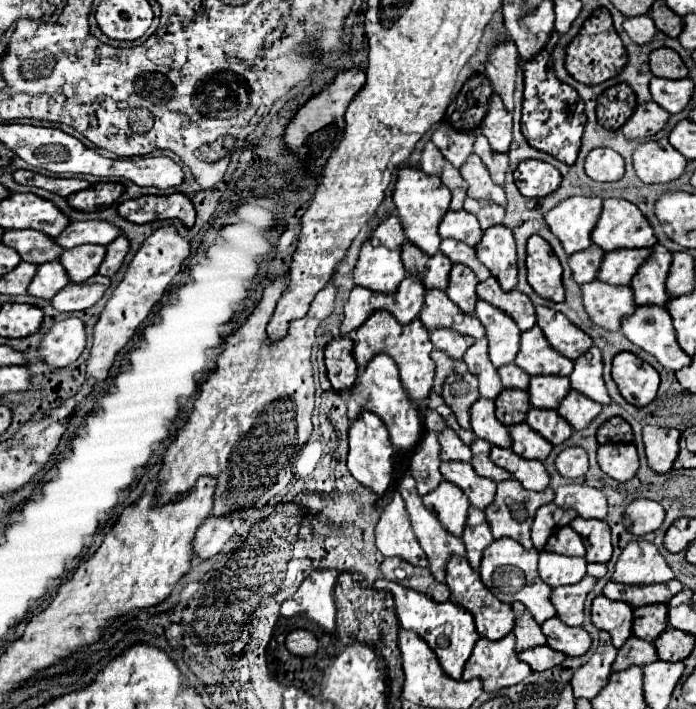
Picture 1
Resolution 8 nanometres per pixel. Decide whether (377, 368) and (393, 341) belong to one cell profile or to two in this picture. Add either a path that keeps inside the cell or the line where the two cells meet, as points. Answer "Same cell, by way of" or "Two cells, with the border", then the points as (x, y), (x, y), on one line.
Two cells, with the border (360, 371), (363, 371), (376, 355), (387, 353), (396, 361), (402, 385), (408, 392), (410, 399), (422, 409)

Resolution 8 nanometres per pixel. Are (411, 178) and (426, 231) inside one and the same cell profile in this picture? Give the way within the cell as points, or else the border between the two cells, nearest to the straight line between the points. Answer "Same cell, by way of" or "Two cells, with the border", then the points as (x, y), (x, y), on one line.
Same cell, by way of (424, 232)

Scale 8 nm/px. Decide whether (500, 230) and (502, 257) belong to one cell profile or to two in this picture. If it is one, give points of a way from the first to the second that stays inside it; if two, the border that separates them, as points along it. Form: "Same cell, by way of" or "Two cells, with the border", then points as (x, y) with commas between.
Same cell, by way of (504, 258)

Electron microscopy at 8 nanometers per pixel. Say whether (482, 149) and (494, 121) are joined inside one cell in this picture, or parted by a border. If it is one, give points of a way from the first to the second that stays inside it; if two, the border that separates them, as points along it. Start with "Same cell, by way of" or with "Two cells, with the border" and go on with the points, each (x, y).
Two cells, with the border (478, 131), (480, 133), (483, 133), (484, 137), (488, 139), (489, 144), (492, 146), (492, 149), (495, 149), (500, 153), (508, 154)

